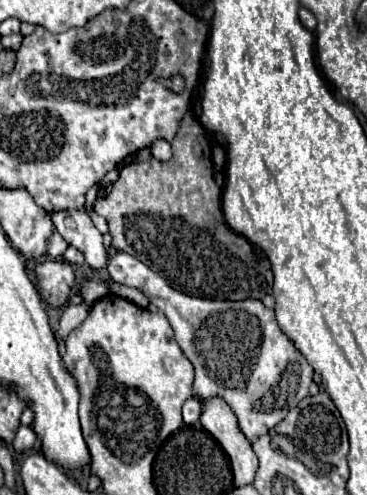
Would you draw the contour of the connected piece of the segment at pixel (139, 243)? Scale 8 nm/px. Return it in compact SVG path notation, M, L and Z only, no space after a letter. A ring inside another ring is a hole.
M192 112L184 114L180 130L172 140L172 150L174 156L166 162L148 158L146 162L124 166L110 194L96 198L92 208L96 214L106 218L110 226L112 246L138 258L158 276L162 276L174 290L188 296L202 296L210 300L246 300L270 294L272 272L256 262L248 240L232 232L224 220L220 206L222 192L214 182L212 148L208 144L204 126L192 116Z

